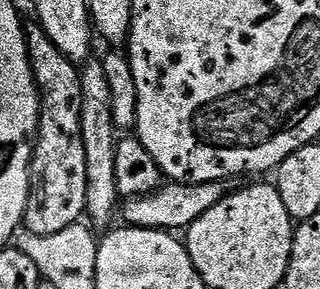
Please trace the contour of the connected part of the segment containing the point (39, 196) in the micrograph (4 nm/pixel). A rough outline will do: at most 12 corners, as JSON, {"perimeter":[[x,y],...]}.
{"perimeter":[[38,25],[27,52],[39,134],[22,226],[51,235],[87,209],[80,68]]}

